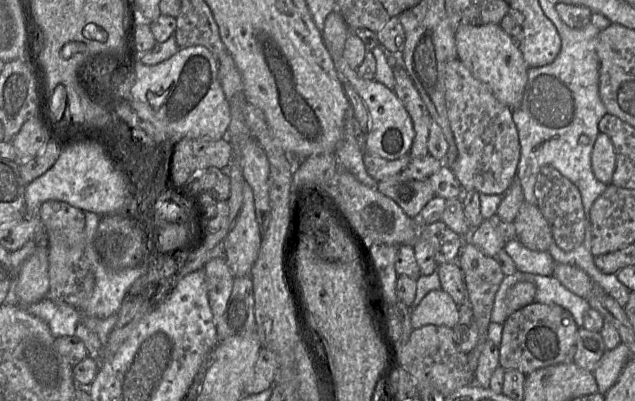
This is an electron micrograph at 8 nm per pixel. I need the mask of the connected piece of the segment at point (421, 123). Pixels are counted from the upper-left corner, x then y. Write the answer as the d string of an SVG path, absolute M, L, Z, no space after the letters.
M402 64L397 65L393 68L393 74L395 78L394 91L409 113L415 131L409 155L411 158L425 157L429 155L427 142L432 118L405 67Z

